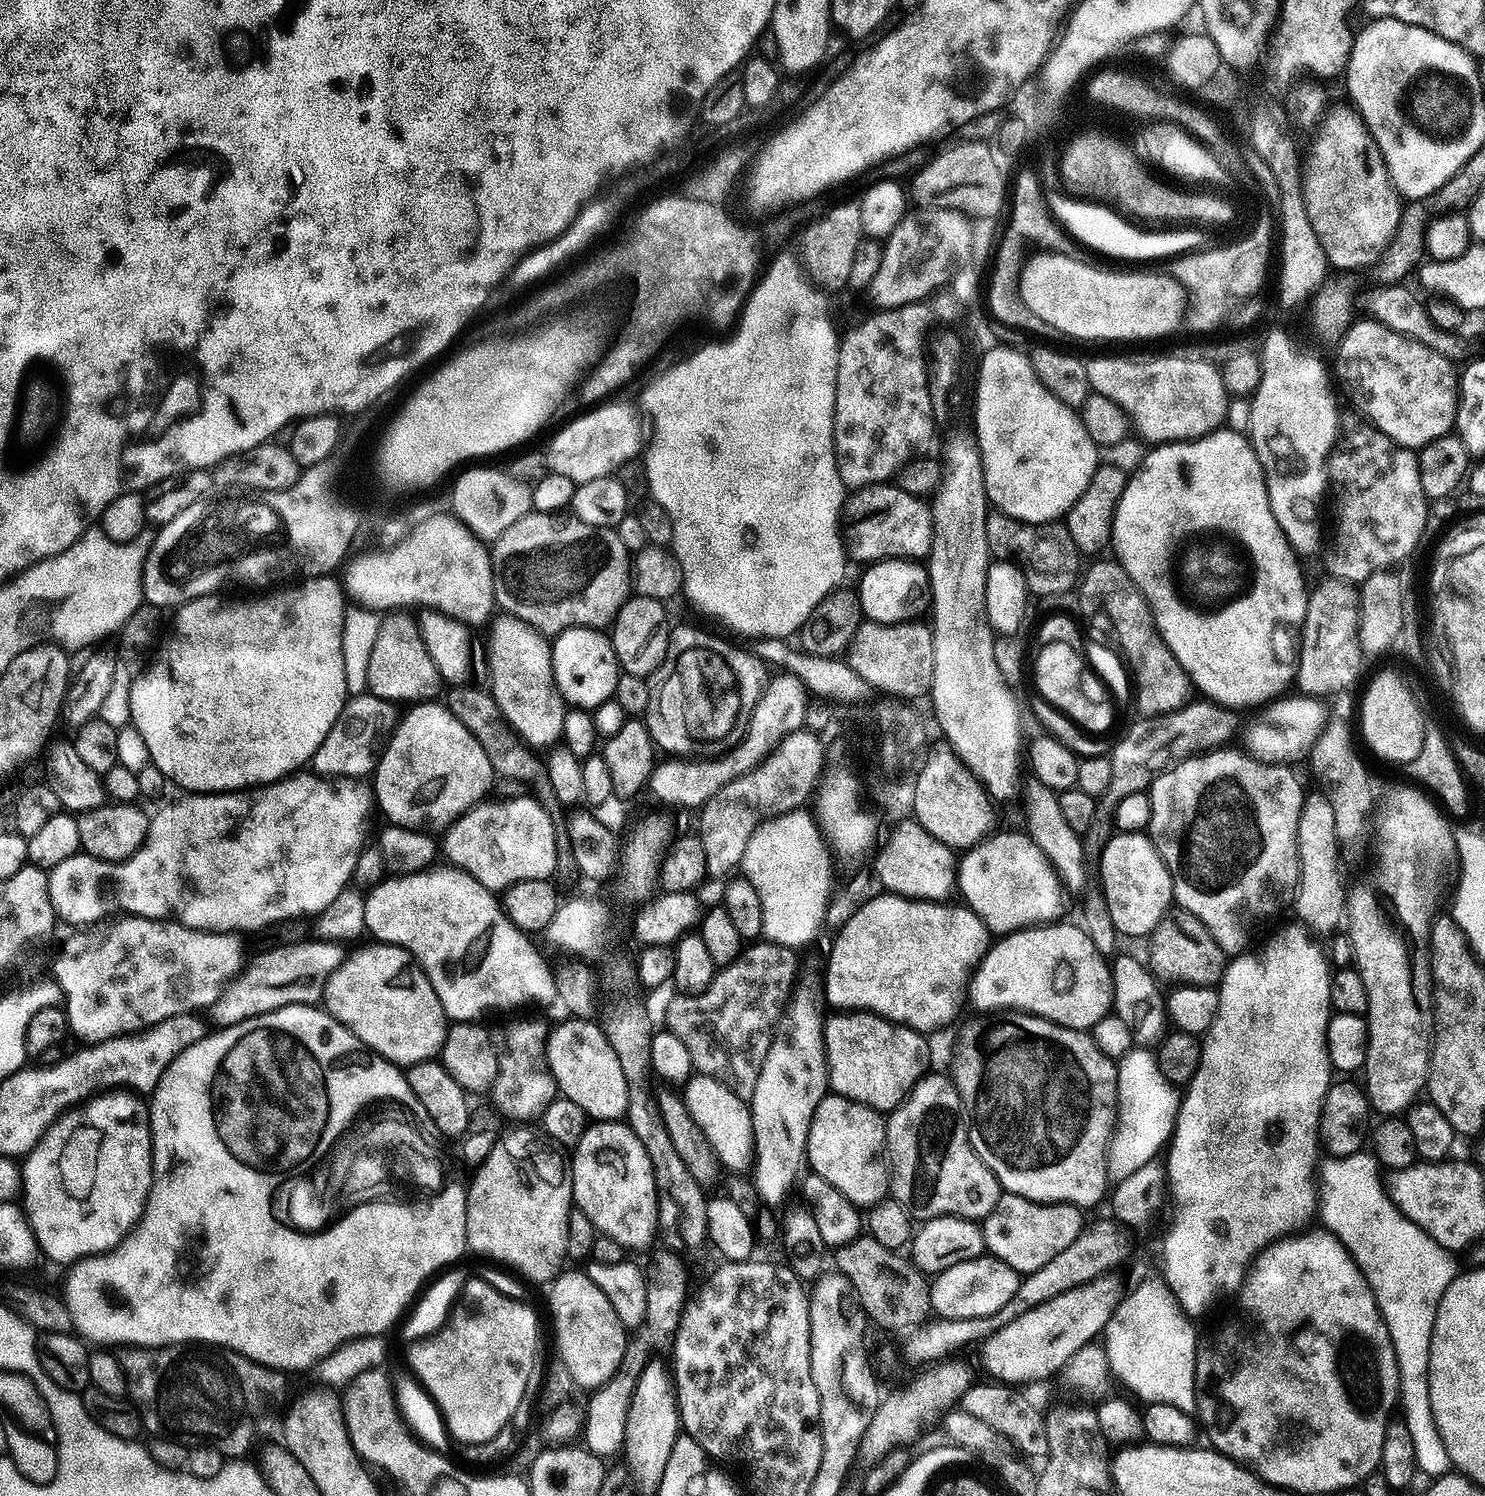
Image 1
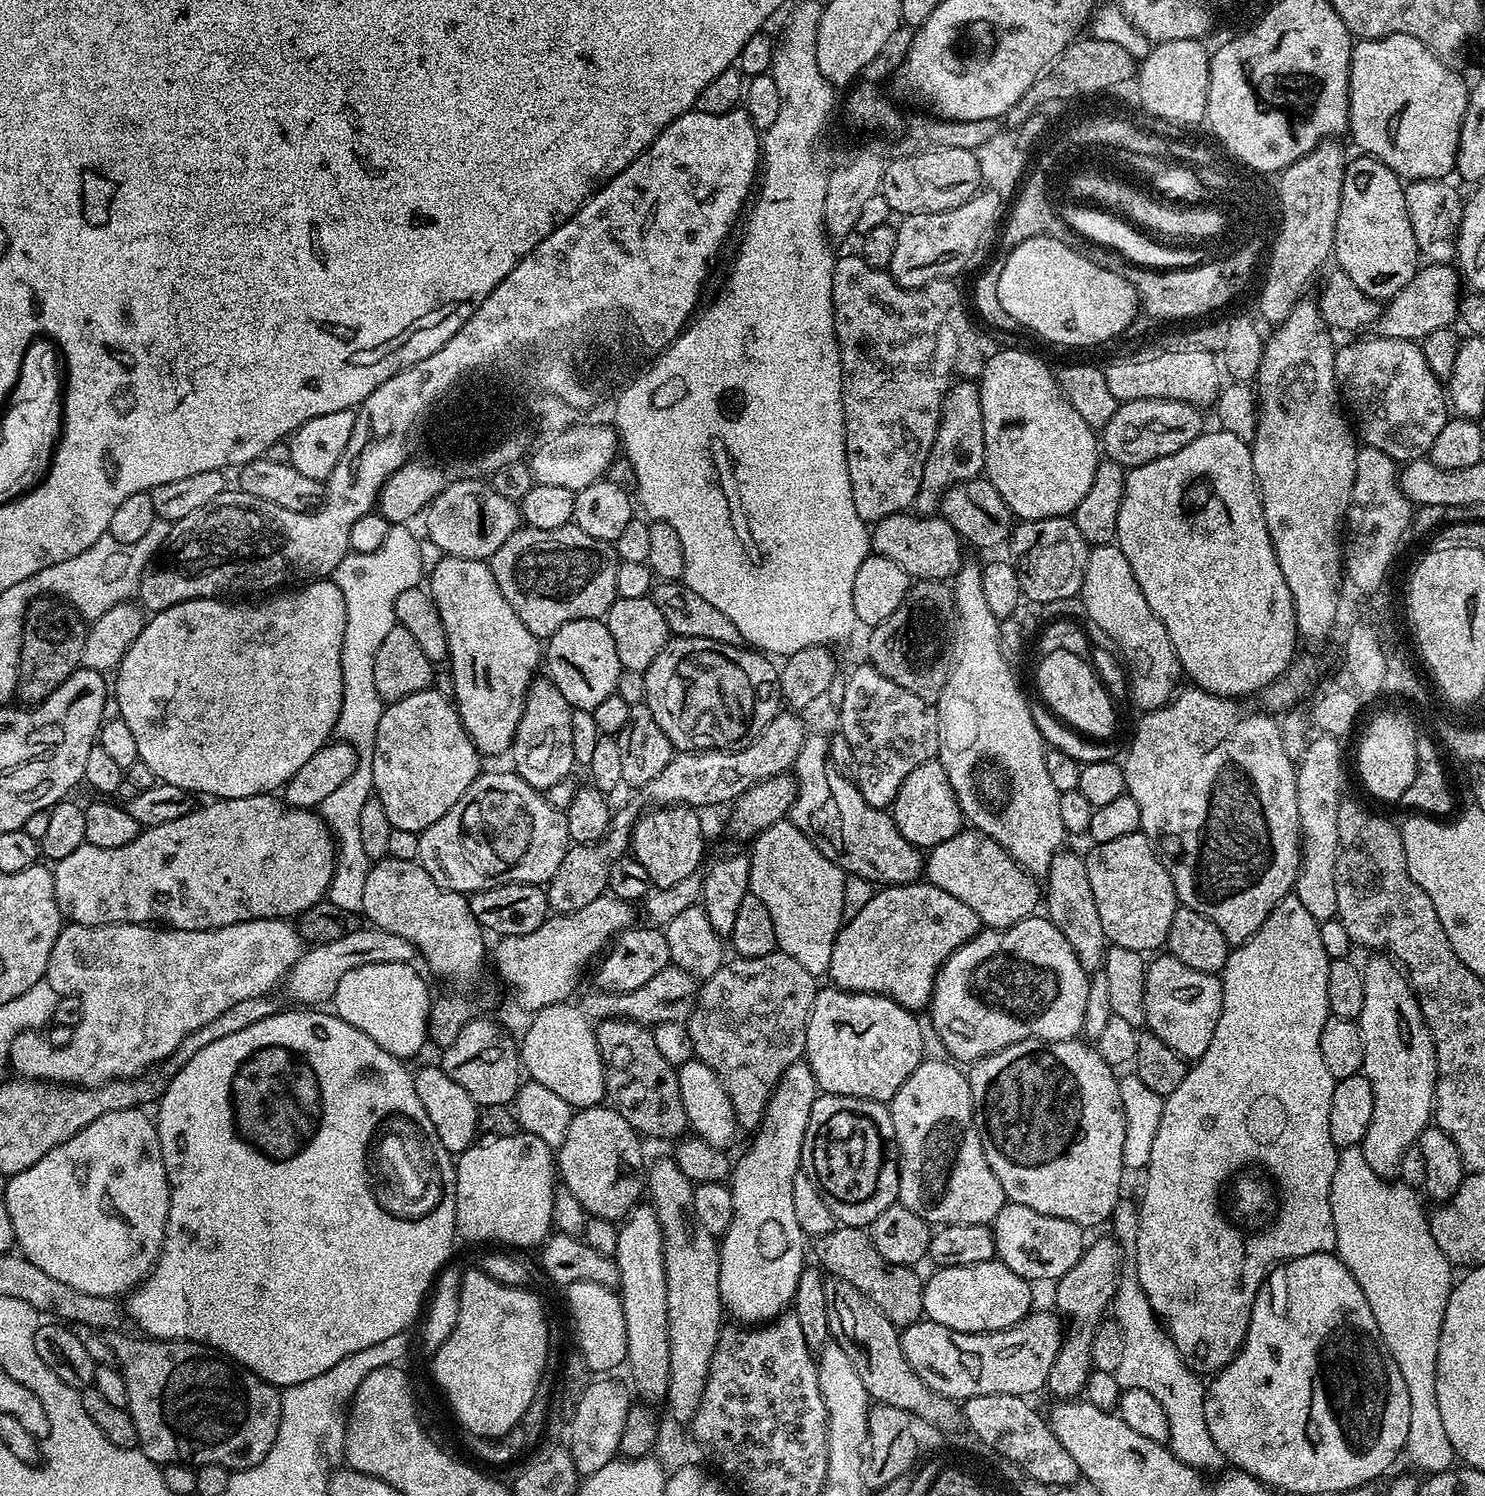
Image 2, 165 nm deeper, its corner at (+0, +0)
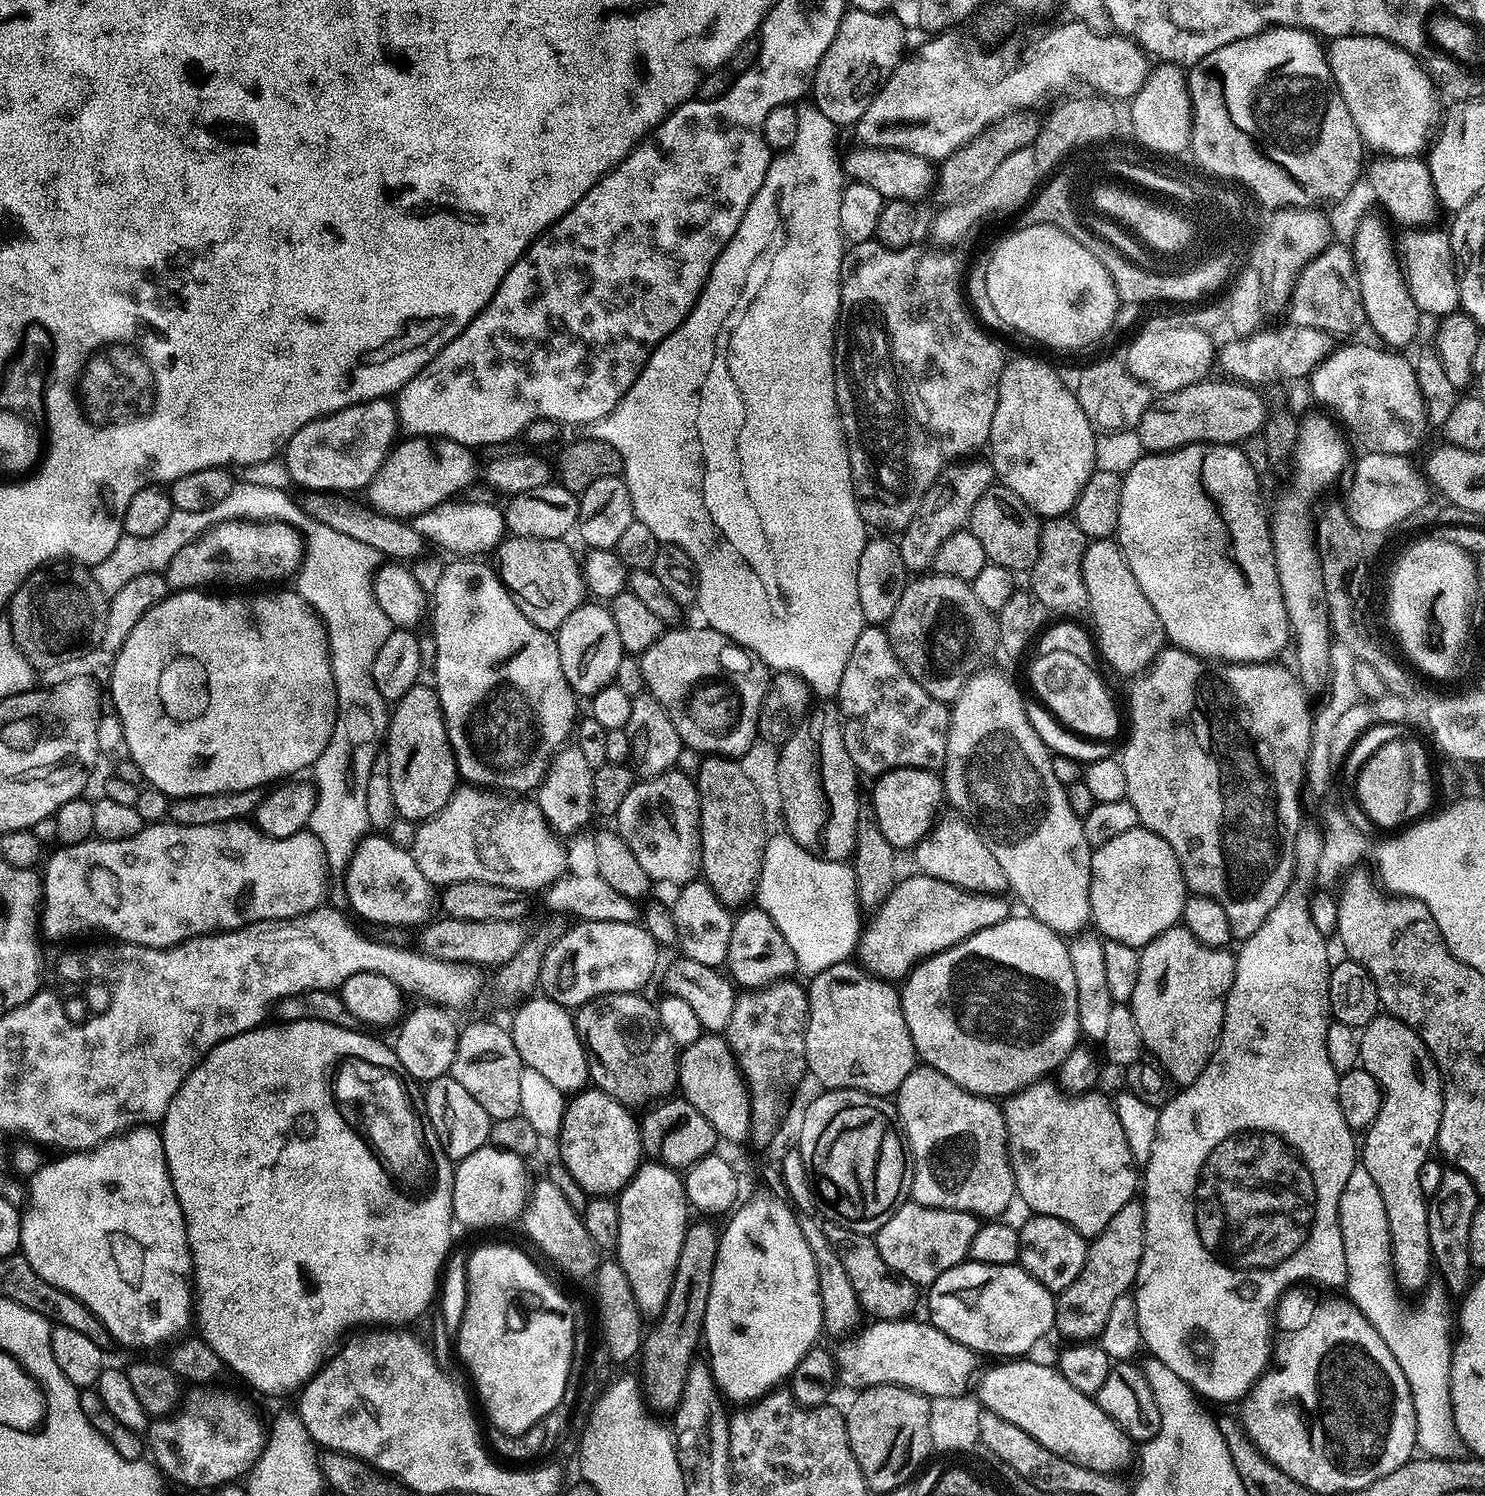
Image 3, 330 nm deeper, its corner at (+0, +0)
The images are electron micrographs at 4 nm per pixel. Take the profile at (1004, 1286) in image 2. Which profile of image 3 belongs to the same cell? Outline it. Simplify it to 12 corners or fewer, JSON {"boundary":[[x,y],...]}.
{"boundary":[[965,1262],[927,1319],[972,1352],[1020,1358],[1056,1296],[1019,1263]]}

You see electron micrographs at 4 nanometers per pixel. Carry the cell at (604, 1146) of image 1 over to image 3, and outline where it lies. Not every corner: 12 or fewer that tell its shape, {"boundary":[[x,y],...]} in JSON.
{"boundary":[[595,1086],[567,1101],[558,1160],[589,1197],[640,1168],[640,1125]]}

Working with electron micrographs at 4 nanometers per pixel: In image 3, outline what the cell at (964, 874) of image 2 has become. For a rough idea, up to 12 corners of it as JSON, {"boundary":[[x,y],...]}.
{"boundary":[[941,819],[917,869],[967,892],[1003,893],[1006,874],[969,821]]}

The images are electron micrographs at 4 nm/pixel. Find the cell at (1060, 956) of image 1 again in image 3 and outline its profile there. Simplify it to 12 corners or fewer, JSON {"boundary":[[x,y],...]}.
{"boundary":[[1031,914],[899,989],[927,1067],[1007,1098],[1082,1036],[1065,937]]}

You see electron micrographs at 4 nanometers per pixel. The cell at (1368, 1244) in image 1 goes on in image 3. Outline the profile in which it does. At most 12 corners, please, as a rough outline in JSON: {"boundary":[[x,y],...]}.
{"boundary":[[1362,1164],[1338,1206],[1347,1299],[1414,1398],[1416,1447],[1465,1455],[1443,1283],[1407,1304],[1382,1194]]}

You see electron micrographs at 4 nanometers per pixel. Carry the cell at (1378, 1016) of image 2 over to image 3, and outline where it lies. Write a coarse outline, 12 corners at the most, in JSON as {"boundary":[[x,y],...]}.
{"boundary":[[1378,1014],[1360,1064],[1384,1094],[1362,1165],[1386,1206],[1394,1274],[1433,1267],[1418,1174],[1444,1086],[1420,1035]]}

